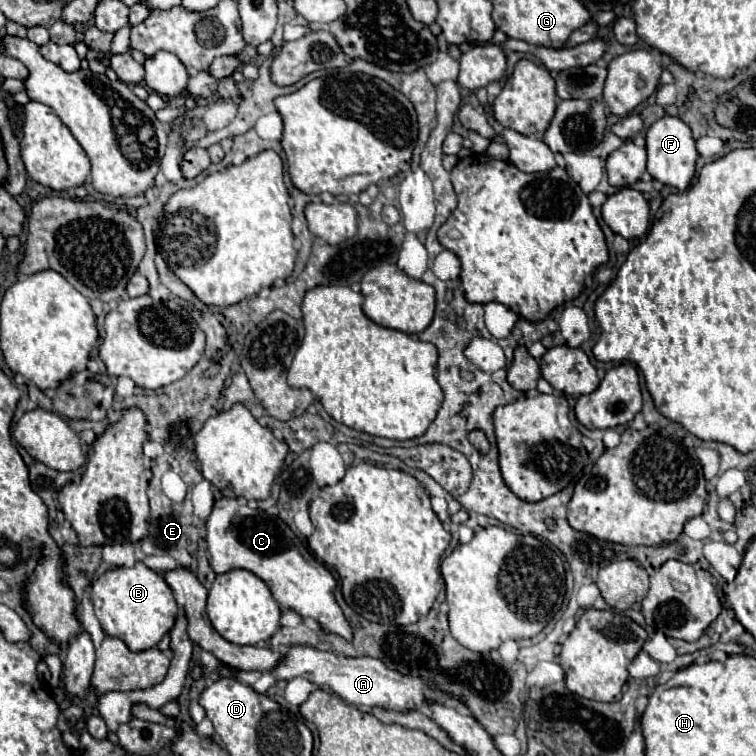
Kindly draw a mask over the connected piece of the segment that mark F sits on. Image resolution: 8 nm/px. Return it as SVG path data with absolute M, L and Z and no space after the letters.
M666 115L658 119L646 133L646 151L648 151L648 173L656 181L664 185L672 185L678 191L684 191L690 185L694 177L698 151L696 151L696 141L692 137L690 127L680 117Z

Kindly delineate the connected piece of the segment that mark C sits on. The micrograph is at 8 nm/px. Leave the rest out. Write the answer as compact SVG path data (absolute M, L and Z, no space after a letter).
M222 497L214 503L206 521L206 543L210 551L210 565L216 573L248 569L270 587L282 609L294 609L302 617L312 617L318 625L322 625L322 629L348 641L352 639L352 627L334 601L336 579L316 557L310 555L304 545L300 545L298 537L282 519L270 517L268 513L262 515L260 509L250 509L248 505L240 505L236 497Z

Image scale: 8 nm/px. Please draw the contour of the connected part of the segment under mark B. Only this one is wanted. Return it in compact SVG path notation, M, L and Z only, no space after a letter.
M144 563L134 567L112 567L92 583L94 613L102 629L116 639L122 639L132 651L146 651L174 627L178 603L162 575L148 569Z

